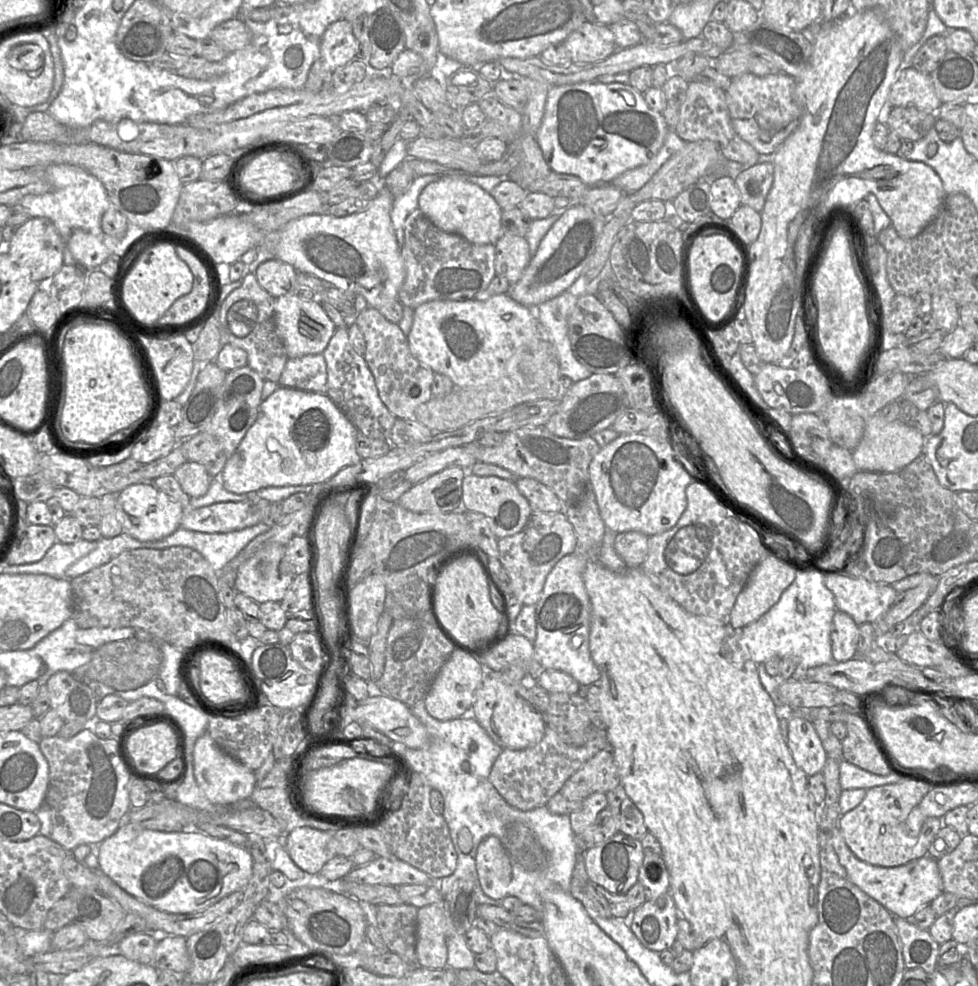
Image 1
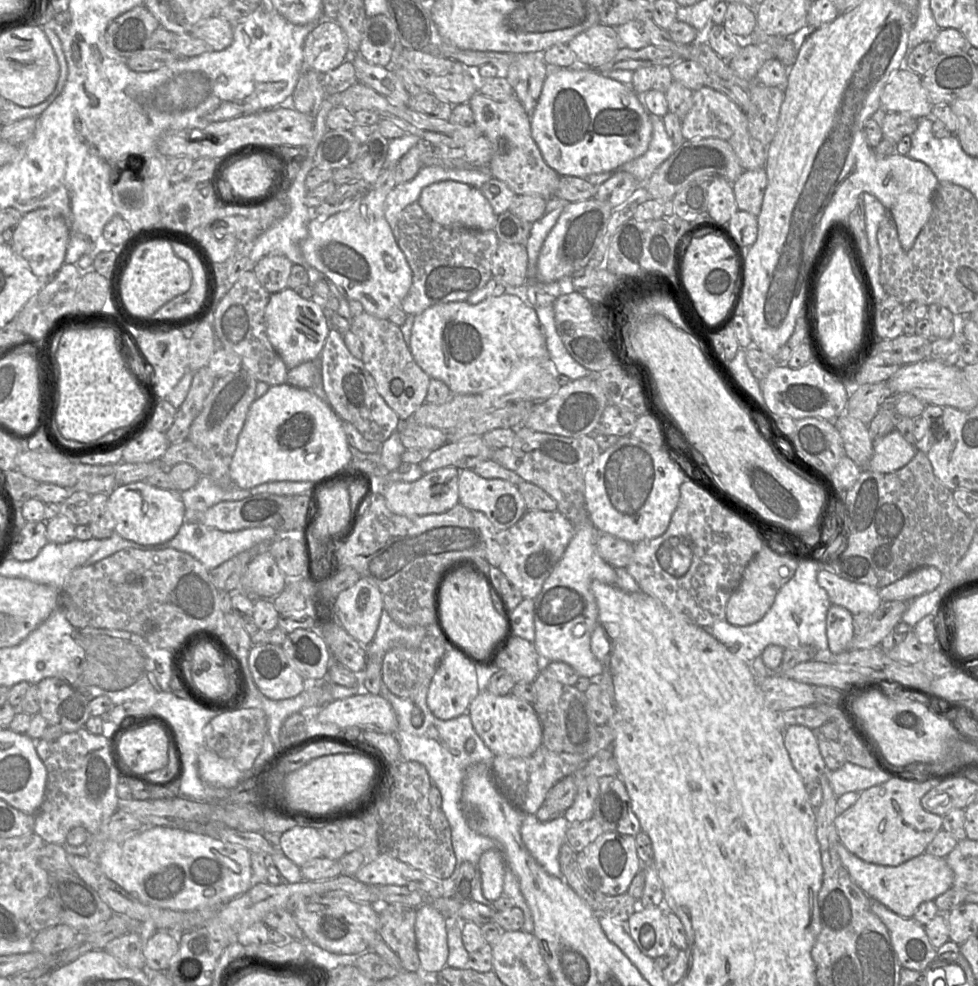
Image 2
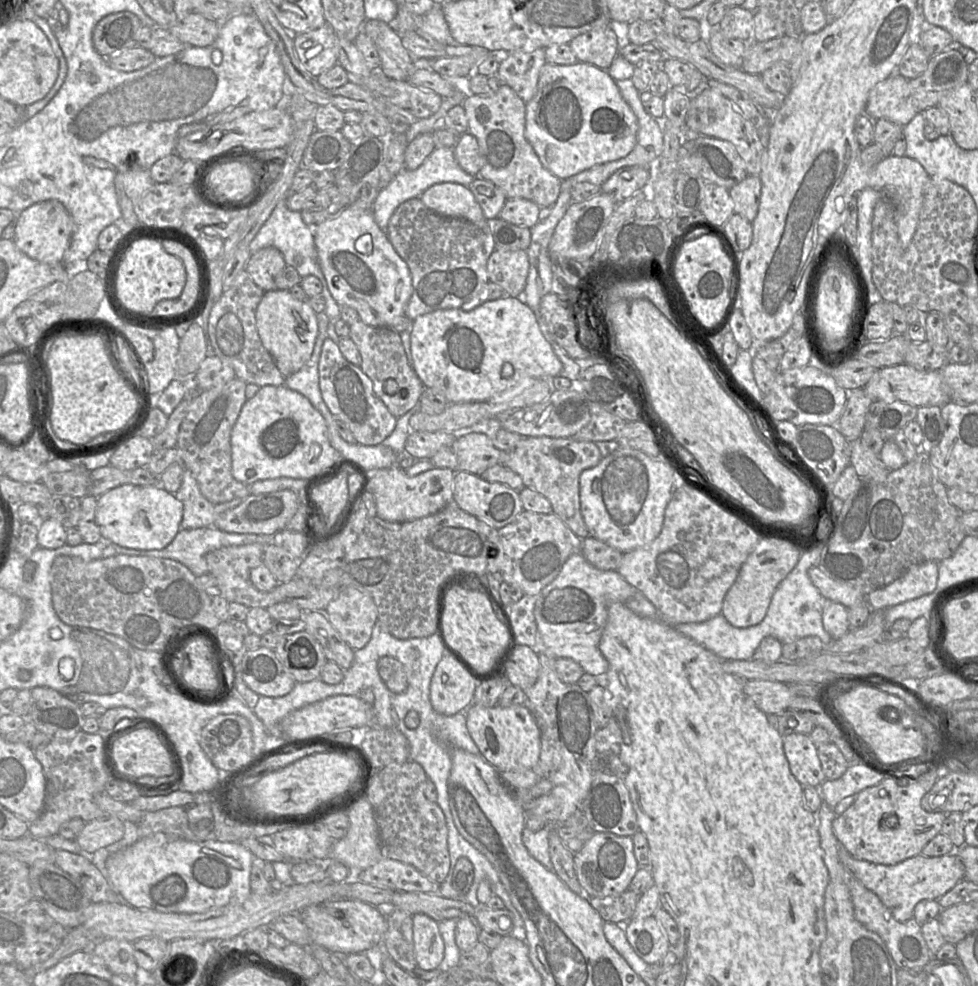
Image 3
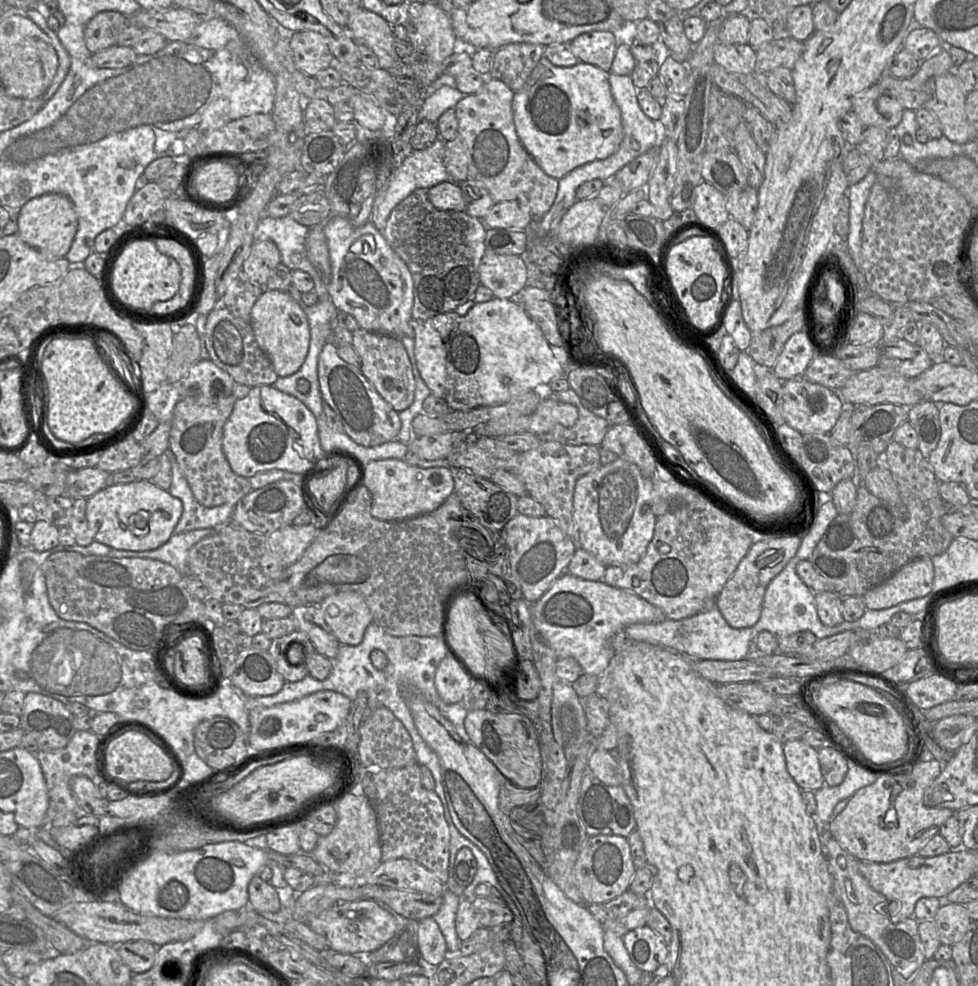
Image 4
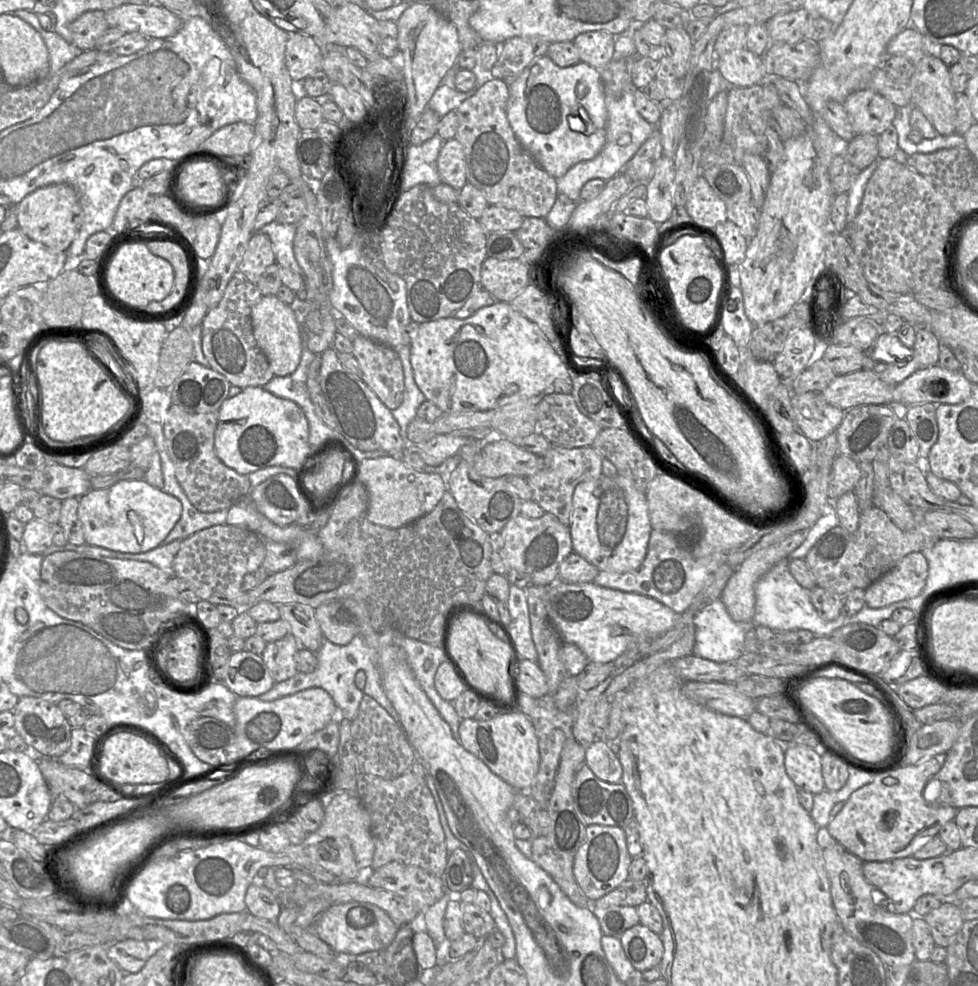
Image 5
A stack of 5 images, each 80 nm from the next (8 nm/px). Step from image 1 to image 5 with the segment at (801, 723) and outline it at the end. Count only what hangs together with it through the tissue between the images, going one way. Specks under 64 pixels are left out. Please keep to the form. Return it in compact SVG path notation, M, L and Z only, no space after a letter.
M783 745L785 770L798 791L800 789L817 794L825 790L821 756L818 752L810 747Z

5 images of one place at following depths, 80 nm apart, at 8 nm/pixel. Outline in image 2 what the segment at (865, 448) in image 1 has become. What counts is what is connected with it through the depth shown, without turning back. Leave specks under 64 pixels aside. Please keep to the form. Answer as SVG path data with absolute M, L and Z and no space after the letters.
M893 429L881 439L873 441L873 455L865 469L880 473L895 472L909 463L916 452L917 447Z

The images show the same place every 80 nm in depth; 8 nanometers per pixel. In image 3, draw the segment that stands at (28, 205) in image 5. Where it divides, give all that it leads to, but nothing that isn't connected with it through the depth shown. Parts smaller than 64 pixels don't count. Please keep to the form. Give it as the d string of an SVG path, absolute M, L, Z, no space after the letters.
M56 200L42 201L16 213L13 241L31 259L45 264L63 261L73 234L73 220L66 208Z

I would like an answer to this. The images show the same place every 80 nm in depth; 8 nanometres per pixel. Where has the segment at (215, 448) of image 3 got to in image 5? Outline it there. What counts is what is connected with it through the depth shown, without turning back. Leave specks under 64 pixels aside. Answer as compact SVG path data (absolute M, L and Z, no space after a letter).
M172 404L163 423L167 450L175 467L176 478L191 504L201 512L229 509L248 496L252 486L247 475L227 467L216 455L214 434L218 423L217 412L188 413Z

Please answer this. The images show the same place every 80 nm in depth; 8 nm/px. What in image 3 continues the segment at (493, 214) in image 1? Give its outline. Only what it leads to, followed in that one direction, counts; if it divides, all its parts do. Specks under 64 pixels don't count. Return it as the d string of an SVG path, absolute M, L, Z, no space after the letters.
M444 182L432 185L420 198L427 208L441 216L472 223L488 221L471 190L461 184Z

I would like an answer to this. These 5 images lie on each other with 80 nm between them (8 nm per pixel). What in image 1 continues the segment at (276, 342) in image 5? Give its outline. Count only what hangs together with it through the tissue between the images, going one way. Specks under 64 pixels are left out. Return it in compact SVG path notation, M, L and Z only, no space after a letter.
M294 293L276 298L274 322L288 359L310 354L322 354L337 329L319 300L302 300Z

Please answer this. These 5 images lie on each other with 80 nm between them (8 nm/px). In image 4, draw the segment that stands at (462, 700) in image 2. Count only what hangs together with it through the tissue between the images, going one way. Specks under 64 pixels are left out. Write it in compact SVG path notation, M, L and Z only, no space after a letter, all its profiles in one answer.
M449 654L439 663L434 682L440 698L447 704L461 703L473 687L472 681Z

